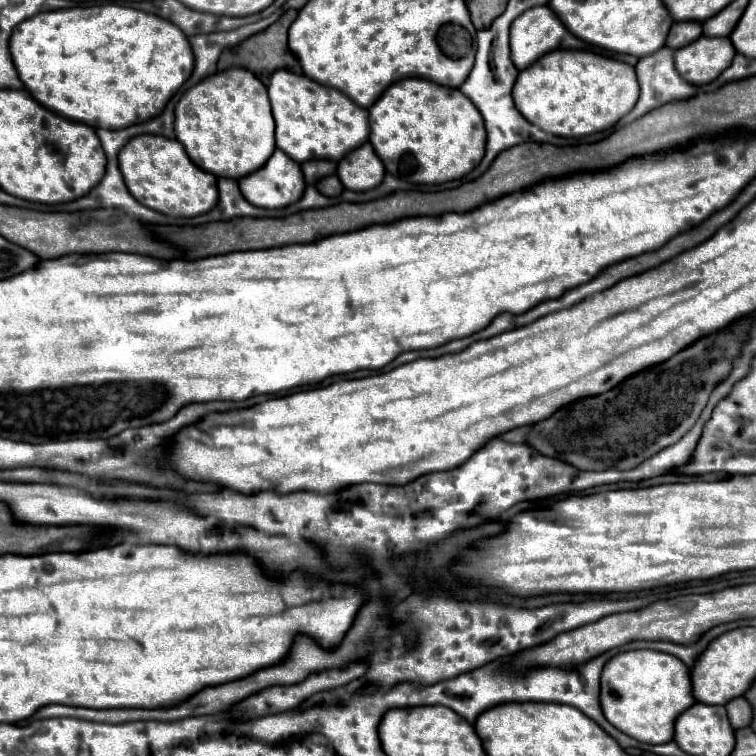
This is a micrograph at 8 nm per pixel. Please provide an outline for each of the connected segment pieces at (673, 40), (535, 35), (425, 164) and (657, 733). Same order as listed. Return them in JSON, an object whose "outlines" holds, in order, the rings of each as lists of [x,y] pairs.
{"outlines":[[[[673,23],[669,35],[667,35],[667,41],[665,41],[665,47],[669,49],[681,49],[685,45],[689,45],[691,41],[699,39],[701,37],[701,23]]],[[[533,7],[519,15],[511,25],[511,61],[523,71],[539,57],[547,55],[555,49],[581,49],[583,43],[571,39],[563,27],[559,27],[559,19],[547,11],[547,7]]],[[[403,79],[393,83],[369,109],[369,126],[369,143],[383,161],[387,173],[413,185],[437,185],[461,179],[473,171],[485,155],[485,127],[477,107],[459,89],[439,87],[425,79]]],[[[641,649],[615,655],[601,675],[601,707],[611,725],[641,743],[661,745],[673,741],[675,717],[695,703],[691,675],[683,661],[673,655]]]]}

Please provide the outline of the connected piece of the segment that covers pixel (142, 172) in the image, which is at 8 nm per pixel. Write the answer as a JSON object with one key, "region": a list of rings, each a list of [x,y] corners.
{"region":[[[137,135],[119,151],[119,169],[129,193],[145,207],[171,217],[197,217],[217,205],[217,179],[191,163],[183,145],[161,135]]]}

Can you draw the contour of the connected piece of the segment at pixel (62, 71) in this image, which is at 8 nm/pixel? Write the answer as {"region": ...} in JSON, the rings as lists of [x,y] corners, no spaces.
{"region":[[[113,3],[39,13],[15,27],[9,47],[19,79],[35,101],[65,119],[105,129],[123,129],[157,117],[191,77],[195,65],[189,39],[177,25]]]}

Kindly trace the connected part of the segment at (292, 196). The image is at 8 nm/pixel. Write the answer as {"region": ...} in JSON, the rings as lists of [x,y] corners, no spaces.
{"region":[[[277,149],[259,171],[239,179],[239,189],[255,207],[283,209],[301,199],[305,181],[299,163],[291,163],[291,159]]]}

